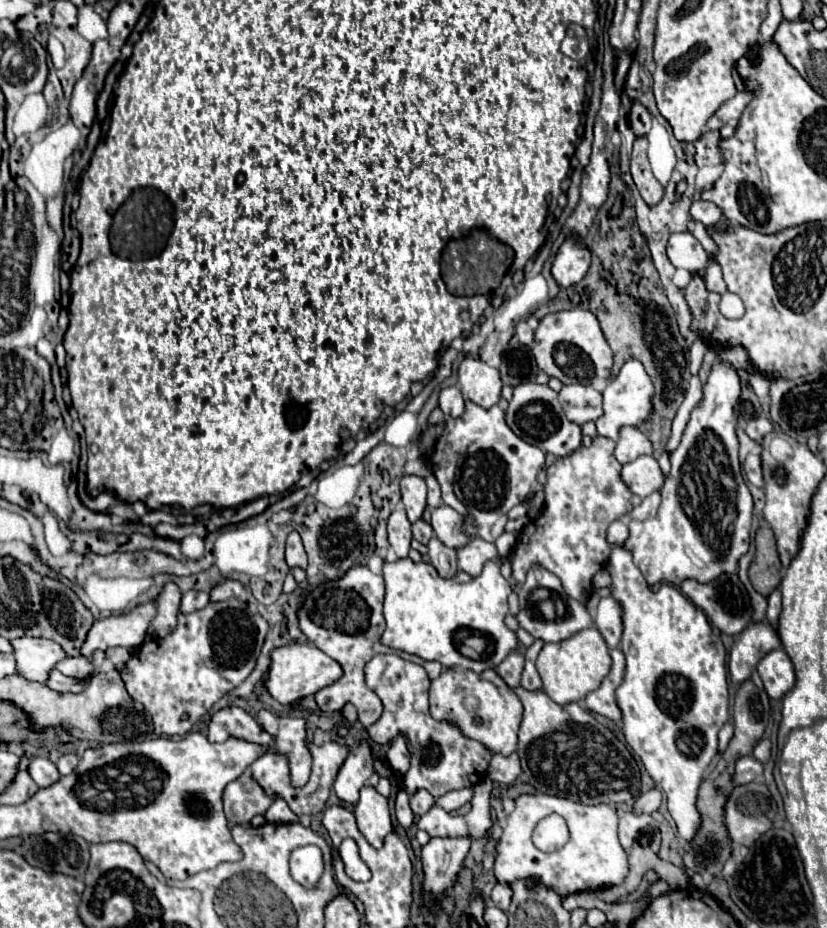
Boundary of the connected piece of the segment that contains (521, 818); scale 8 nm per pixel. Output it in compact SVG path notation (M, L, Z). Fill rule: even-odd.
M521 795L517 797L517 807L515 811L507 817L507 827L503 829L501 837L497 839L495 845L495 877L499 883L511 883L515 879L525 879L531 875L537 875L549 889L553 889L557 895L571 895L577 891L595 891L601 887L609 885L619 885L627 877L628 872L628 854L629 851L623 851L621 841L619 841L619 819L623 813L634 813L632 806L635 802L627 803L601 803L601 805L583 805L583 803L573 803L569 799L553 797L553 795ZM545 813L559 813L565 817L569 825L569 841L565 847L553 853L543 853L539 851L533 841L531 841L531 831L537 825L539 819L543 819Z

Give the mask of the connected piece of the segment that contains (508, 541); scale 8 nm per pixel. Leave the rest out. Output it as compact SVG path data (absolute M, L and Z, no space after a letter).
M505 531L505 533L495 541L495 545L497 545L497 551L499 551L501 557L509 557L509 555L513 553L515 545L517 545L517 533L515 533L515 531L513 531L513 533Z

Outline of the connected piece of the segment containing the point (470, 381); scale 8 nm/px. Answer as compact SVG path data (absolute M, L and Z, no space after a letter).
M465 357L459 365L459 383L463 399L469 399L485 409L493 407L501 399L499 371L483 361Z

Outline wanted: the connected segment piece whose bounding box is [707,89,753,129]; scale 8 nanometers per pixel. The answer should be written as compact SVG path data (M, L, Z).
M741 91L739 95L731 97L727 103L723 103L723 107L719 107L719 111L711 117L711 121L707 123L709 129L721 129L723 125L727 123L737 123L743 109L749 105L749 101L753 99L753 93L751 91Z

